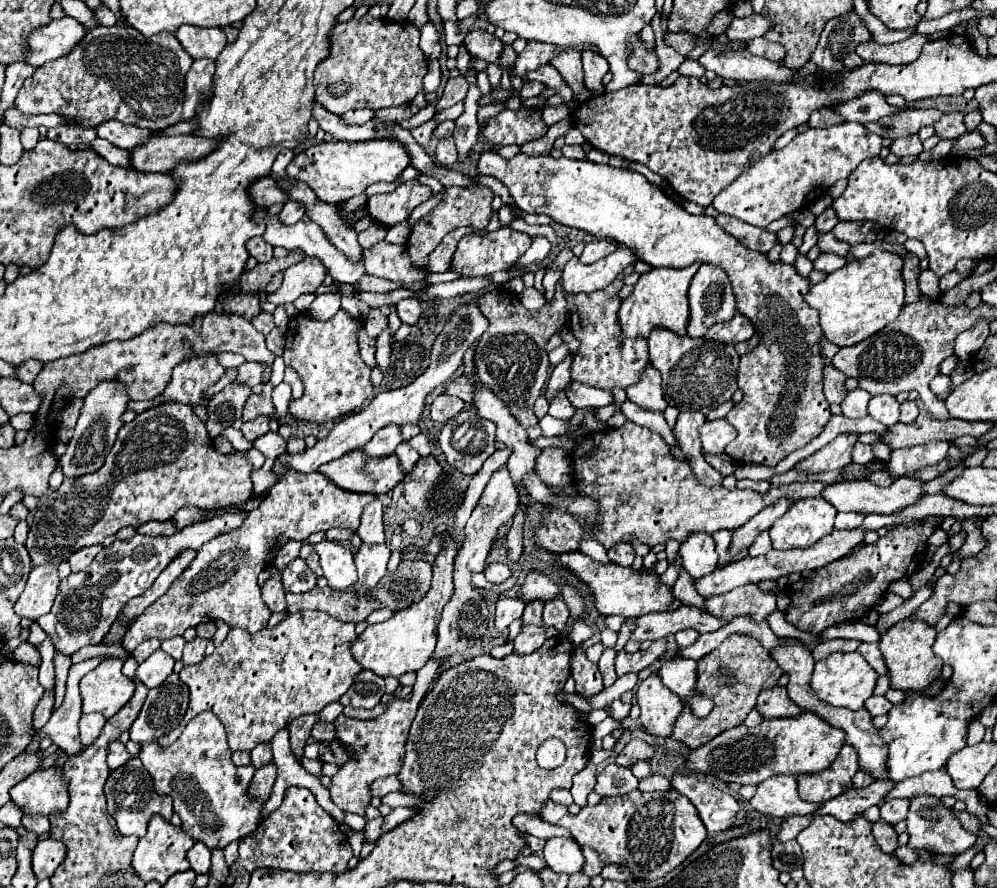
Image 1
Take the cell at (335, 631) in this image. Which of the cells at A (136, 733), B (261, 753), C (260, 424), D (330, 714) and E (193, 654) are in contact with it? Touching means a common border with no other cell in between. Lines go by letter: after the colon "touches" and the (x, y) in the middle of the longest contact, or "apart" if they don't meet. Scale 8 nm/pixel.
A: touches (186, 709)
B: touches (259, 743)
C: apart
D: touches (328, 704)
E: touches (196, 663)

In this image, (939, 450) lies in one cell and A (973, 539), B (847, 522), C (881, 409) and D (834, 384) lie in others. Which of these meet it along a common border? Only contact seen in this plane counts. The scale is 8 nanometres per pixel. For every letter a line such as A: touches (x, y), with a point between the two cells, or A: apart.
A: apart
B: apart
C: apart
D: apart

